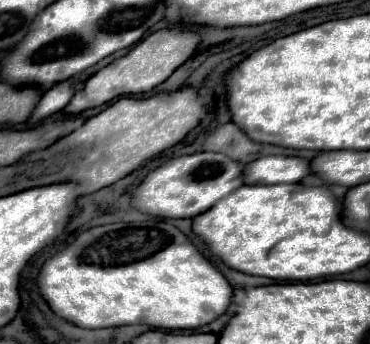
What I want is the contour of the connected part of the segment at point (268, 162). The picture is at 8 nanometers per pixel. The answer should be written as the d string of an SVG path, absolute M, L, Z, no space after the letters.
M269 155L245 167L247 185L273 185L273 183L299 183L311 173L309 159Z

